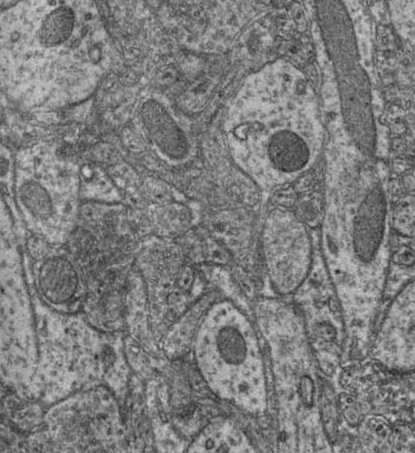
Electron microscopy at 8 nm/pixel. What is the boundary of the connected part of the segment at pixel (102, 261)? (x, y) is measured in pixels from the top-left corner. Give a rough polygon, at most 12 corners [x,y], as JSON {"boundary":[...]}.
{"boundary":[[82,201],[66,246],[81,312],[125,332],[138,240],[124,203]]}

